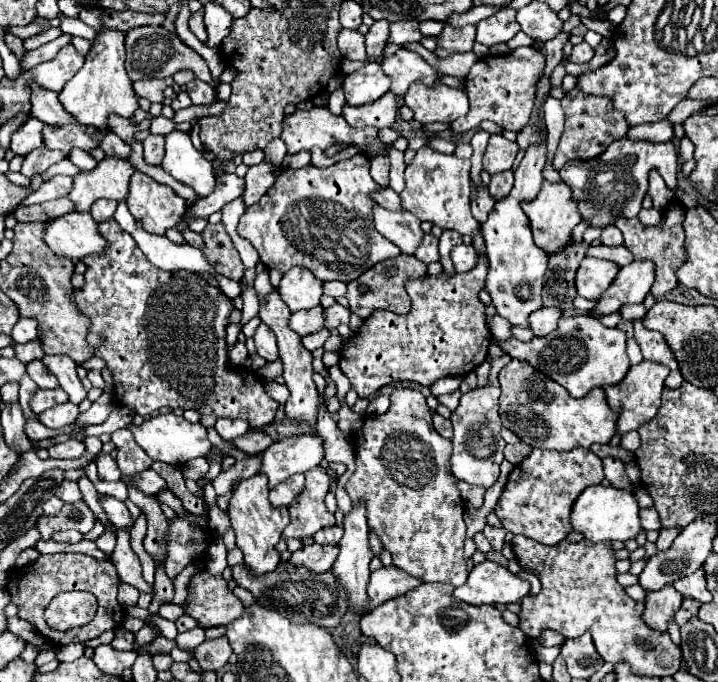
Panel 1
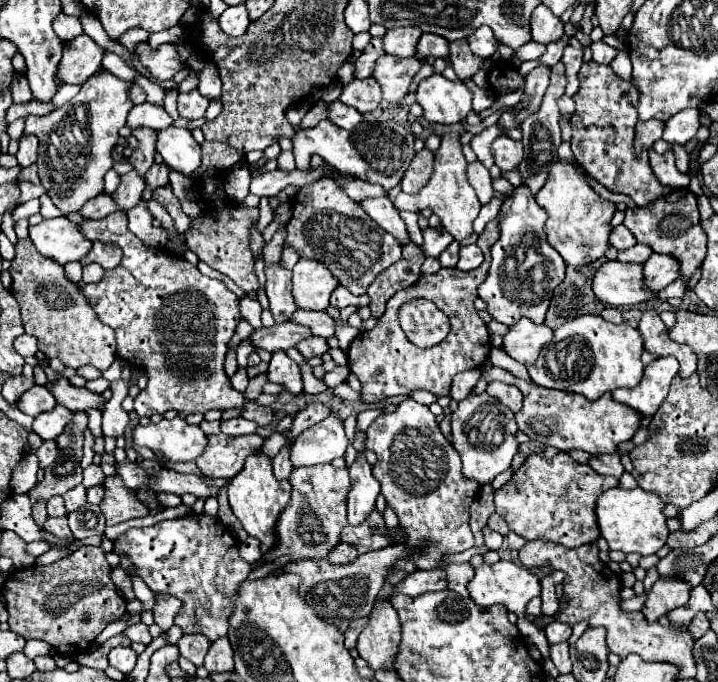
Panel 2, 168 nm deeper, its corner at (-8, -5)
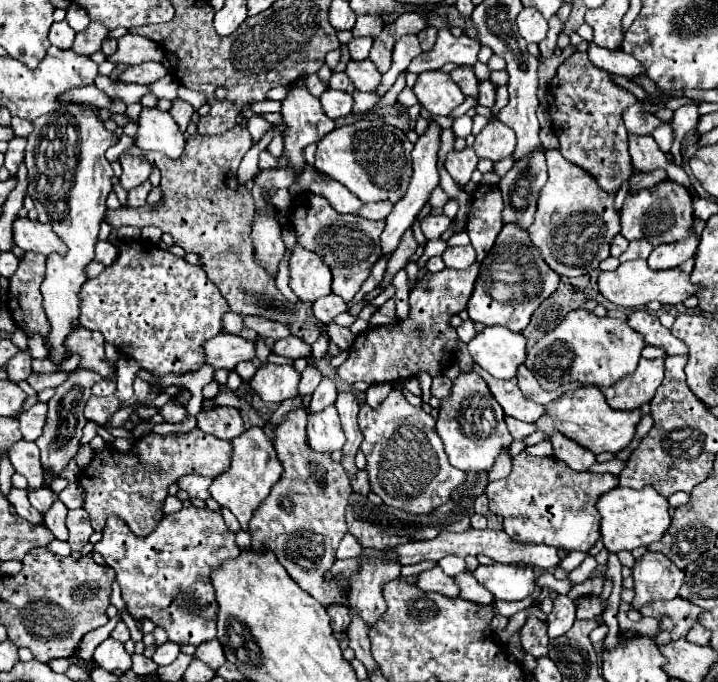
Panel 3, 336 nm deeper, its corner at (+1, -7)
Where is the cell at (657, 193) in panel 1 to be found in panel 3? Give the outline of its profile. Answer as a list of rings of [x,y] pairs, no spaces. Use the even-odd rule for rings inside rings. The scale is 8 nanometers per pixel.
[[[629,135],[629,155],[637,171],[665,169],[669,179],[679,179],[679,173],[683,173],[679,167],[669,163],[667,155],[657,147],[657,143],[653,143],[651,135]]]

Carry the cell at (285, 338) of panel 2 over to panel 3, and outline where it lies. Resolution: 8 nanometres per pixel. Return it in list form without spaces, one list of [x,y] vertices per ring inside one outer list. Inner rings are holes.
[[[221,333],[215,335],[213,339],[207,339],[203,343],[203,351],[205,363],[211,365],[215,371],[217,369],[231,371],[235,369],[237,363],[255,359],[255,343],[231,333]]]

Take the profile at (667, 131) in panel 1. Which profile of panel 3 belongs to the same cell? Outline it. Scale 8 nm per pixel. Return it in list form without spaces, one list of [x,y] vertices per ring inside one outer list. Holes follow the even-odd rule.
[[[695,101],[679,107],[673,113],[671,125],[673,125],[673,133],[675,133],[675,143],[671,146],[670,152],[676,159],[674,163],[678,166],[681,166],[682,163],[681,139],[697,125],[697,121],[699,121],[699,107]]]

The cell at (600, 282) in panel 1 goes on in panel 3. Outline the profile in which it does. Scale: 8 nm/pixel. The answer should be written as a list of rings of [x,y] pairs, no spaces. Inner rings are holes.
[[[635,259],[635,261],[627,261],[621,263],[615,271],[607,271],[599,275],[599,291],[601,295],[615,303],[621,305],[625,309],[639,309],[643,305],[647,305],[649,301],[659,301],[661,305],[677,305],[683,303],[687,297],[697,295],[699,293],[699,285],[695,285],[691,281],[691,277],[687,273],[683,273],[679,267],[673,269],[661,269],[661,271],[653,271],[645,259]]]

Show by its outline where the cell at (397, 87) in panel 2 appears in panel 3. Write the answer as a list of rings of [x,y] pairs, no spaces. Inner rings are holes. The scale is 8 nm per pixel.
[[[363,59],[363,61],[349,61],[345,67],[345,73],[349,77],[349,81],[355,85],[355,89],[359,91],[373,91],[373,87],[377,87],[377,83],[381,81],[381,73],[377,73],[377,67],[373,67],[371,59]]]

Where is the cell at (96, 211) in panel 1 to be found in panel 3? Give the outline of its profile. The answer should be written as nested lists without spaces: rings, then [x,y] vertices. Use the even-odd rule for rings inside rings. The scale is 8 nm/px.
[[[123,153],[119,157],[119,161],[121,161],[121,167],[123,167],[123,175],[119,177],[119,181],[121,181],[121,185],[127,191],[133,189],[133,187],[137,187],[137,185],[141,185],[141,183],[145,183],[149,179],[153,167],[151,167],[151,163],[147,159]]]

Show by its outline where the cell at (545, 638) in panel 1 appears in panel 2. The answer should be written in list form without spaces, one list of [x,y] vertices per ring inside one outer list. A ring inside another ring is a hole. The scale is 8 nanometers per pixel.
[[[550,623],[546,629],[544,629],[544,633],[546,633],[546,639],[548,639],[548,643],[550,645],[556,645],[556,643],[562,643],[562,641],[566,641],[568,637],[570,637],[570,633],[572,633],[572,627],[570,625],[566,625],[566,623]]]

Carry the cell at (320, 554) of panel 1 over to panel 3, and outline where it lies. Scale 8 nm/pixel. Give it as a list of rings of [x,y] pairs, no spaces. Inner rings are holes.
[[[347,533],[343,539],[341,539],[341,543],[339,543],[339,549],[337,549],[337,559],[353,559],[353,557],[357,557],[359,553],[361,553],[361,545],[359,545],[359,541],[351,535],[351,533]]]

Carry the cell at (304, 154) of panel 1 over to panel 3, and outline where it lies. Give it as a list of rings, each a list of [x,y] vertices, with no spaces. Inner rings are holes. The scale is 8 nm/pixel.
[[[299,75],[291,85],[289,85],[289,93],[287,97],[281,101],[281,117],[283,117],[283,125],[285,125],[285,133],[283,133],[283,157],[287,159],[289,167],[295,173],[303,173],[307,159],[303,149],[311,143],[319,143],[319,139],[323,139],[329,131],[335,129],[335,123],[321,111],[319,99],[313,97],[307,87],[305,87],[305,75]]]

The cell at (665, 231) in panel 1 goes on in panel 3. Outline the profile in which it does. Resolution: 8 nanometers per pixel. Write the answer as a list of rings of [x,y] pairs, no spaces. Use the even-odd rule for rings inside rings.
[[[659,181],[649,189],[639,189],[637,193],[627,195],[623,209],[621,209],[621,235],[627,241],[635,239],[647,239],[653,245],[661,243],[673,243],[685,239],[691,221],[693,221],[693,207],[691,207],[691,195],[689,191],[675,183],[675,181]]]

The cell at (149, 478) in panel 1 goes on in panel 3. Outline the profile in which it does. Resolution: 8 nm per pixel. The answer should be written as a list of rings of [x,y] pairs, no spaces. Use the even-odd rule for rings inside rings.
[[[185,475],[179,481],[179,489],[187,491],[189,497],[199,497],[199,499],[209,499],[209,477],[201,477],[201,475]]]

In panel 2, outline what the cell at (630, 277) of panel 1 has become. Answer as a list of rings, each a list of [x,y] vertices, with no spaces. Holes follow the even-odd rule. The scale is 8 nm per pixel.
[[[652,253],[644,263],[644,287],[650,293],[656,293],[678,279],[678,263],[674,257]]]

